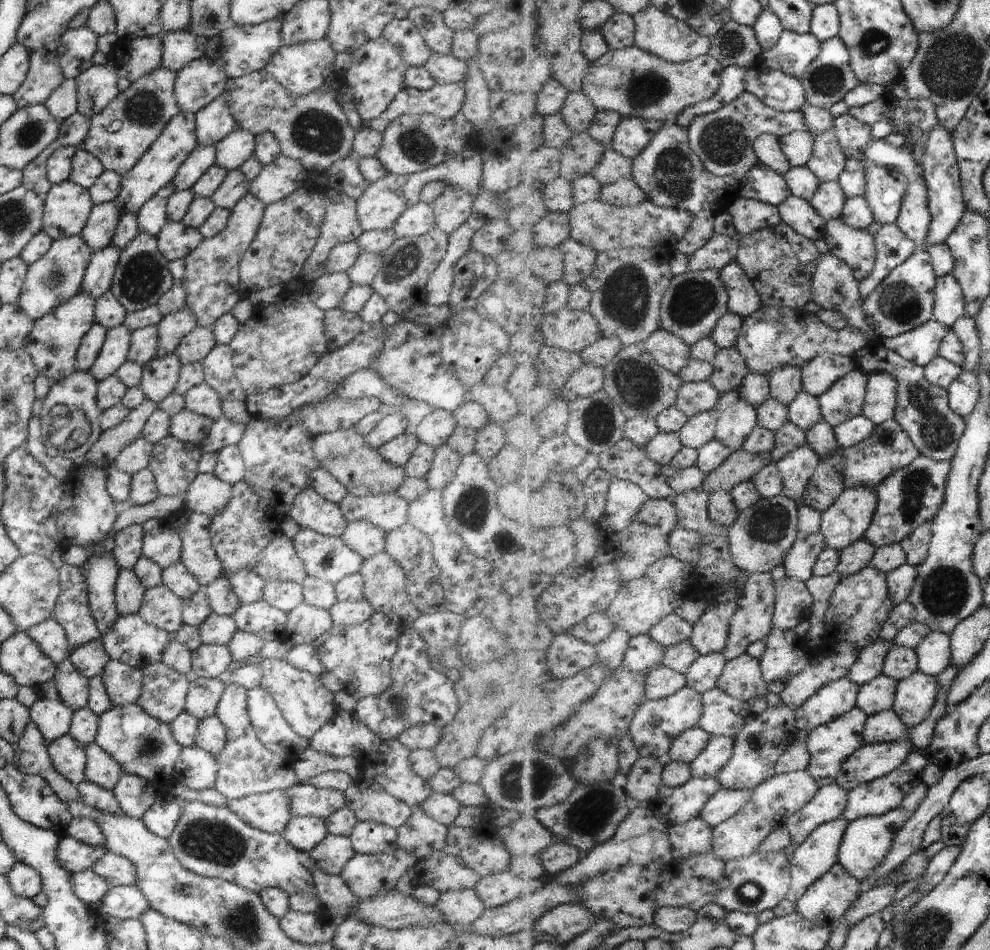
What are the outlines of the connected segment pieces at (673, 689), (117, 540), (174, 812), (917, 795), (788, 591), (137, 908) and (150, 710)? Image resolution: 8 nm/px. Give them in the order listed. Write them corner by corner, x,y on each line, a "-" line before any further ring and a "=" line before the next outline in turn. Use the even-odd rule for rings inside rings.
658,665
650,672
647,684
647,698
662,700
674,696
683,688
688,687
687,675
667,666
=
142,525
128,526
124,530
118,530
118,534
114,534
110,553
120,569
134,568
142,556
143,540
144,529
=
157,799
142,816
142,824
156,836
167,839
182,816
181,804
175,799
=
922,782
914,788
912,794
904,800
904,804
900,808
888,812
887,815
866,816
851,823
840,850
840,863
844,865
844,868
847,868
848,872
861,880
862,883
870,880
882,868
882,864
888,860
888,856
890,856
896,842
896,836
900,834
904,826
914,818
916,812
923,806
928,793
929,786
=
787,575
777,581
775,626
795,630
804,620
810,619
814,604
815,598
808,583
=
118,885
108,888
99,907
103,916
119,920
138,919
142,912
150,908
150,902
137,885
=
162,661
140,670
142,690
136,704
152,718
169,724
185,710
190,676
180,676

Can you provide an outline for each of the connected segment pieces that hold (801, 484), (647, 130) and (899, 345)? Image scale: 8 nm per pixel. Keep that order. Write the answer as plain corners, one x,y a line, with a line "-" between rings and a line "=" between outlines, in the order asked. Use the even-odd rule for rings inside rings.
806,444
777,462
784,477
784,495
796,500
799,505
803,504
808,484
822,459
812,446
=
625,117
614,136
615,149
628,158
638,158
664,125
664,122
656,122
656,120
650,122
644,118
=
934,318
930,322
897,337
885,337
880,340
888,348
899,352
904,358
927,367
939,357
944,339
951,332
948,325

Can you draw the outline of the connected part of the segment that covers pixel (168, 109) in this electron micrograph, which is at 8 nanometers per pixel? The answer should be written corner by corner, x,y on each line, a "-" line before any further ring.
160,66
134,80
102,112
91,118
81,148
96,156
105,170
124,176
154,144
172,117
181,111
175,96
176,77
177,72

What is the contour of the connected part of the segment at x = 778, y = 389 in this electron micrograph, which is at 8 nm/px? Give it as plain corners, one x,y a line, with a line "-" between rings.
786,366
771,376
771,396
790,406
805,390
803,367

